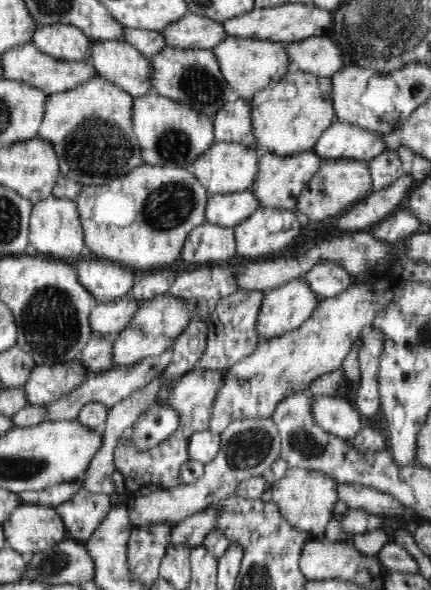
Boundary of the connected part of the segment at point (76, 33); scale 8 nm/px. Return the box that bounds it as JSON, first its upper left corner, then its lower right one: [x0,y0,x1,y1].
[32,24,93,62]

